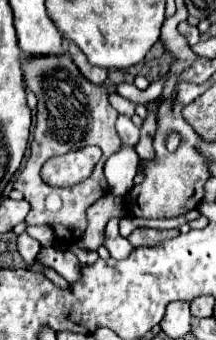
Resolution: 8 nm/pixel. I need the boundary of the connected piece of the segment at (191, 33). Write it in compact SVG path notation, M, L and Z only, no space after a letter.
M183 21L183 23L179 25L179 31L185 35L185 39L189 41L189 45L197 45L197 43L199 43L199 31L197 31L197 27L189 25L187 21Z

